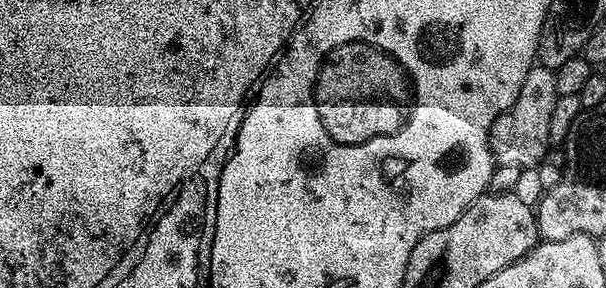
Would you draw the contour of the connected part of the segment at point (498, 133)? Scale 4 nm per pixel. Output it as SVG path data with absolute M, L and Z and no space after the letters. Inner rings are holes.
M538 63L532 65L529 75L525 75L525 83L521 83L521 95L517 95L513 107L509 107L491 125L491 156L496 166L503 168L504 165L513 171L538 166L549 152L549 123L559 96L555 70Z

